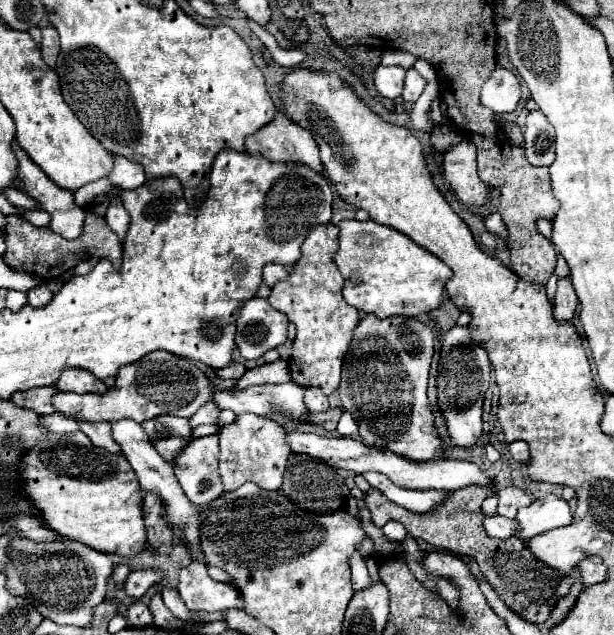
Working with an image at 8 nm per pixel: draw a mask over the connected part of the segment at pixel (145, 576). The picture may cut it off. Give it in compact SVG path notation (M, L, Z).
M145 568L145 570L135 570L127 576L125 580L125 592L127 596L139 600L141 596L145 596L145 592L151 588L151 586L157 586L161 584L163 580L163 572L159 568Z

